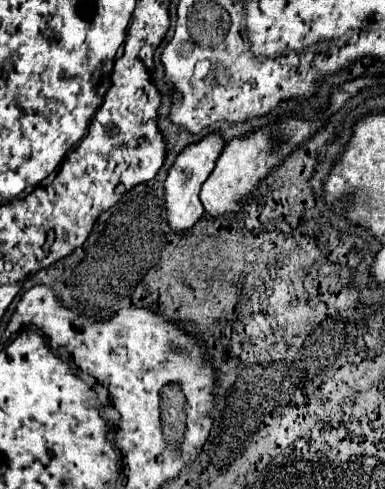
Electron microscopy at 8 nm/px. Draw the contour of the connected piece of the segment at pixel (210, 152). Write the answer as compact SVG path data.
M211 132L203 140L193 142L193 144L185 146L179 152L179 156L177 156L175 164L171 166L169 176L165 180L165 204L167 204L167 220L169 220L171 228L175 228L175 230L187 230L187 228L191 228L201 218L203 204L199 200L199 192L201 192L203 182L213 172L215 162L221 156L223 146L225 146L223 136L219 136L217 132Z

